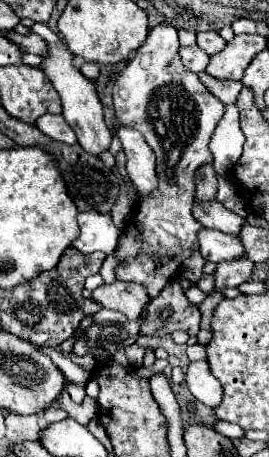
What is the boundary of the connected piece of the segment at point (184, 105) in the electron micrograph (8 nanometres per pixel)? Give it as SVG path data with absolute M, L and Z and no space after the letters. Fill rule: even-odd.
M172 25L150 29L146 43L120 71L114 85L118 123L140 131L156 153L160 189L140 201L134 225L126 229L126 237L116 247L116 255L120 257L120 267L116 269L118 279L142 283L150 297L156 297L164 283L178 275L182 261L198 247L196 237L204 227L192 213L196 199L194 179L196 169L214 163L208 141L224 115L224 105L204 87L198 75L184 69L178 49L178 31ZM134 241L140 241L136 253L132 253Z

